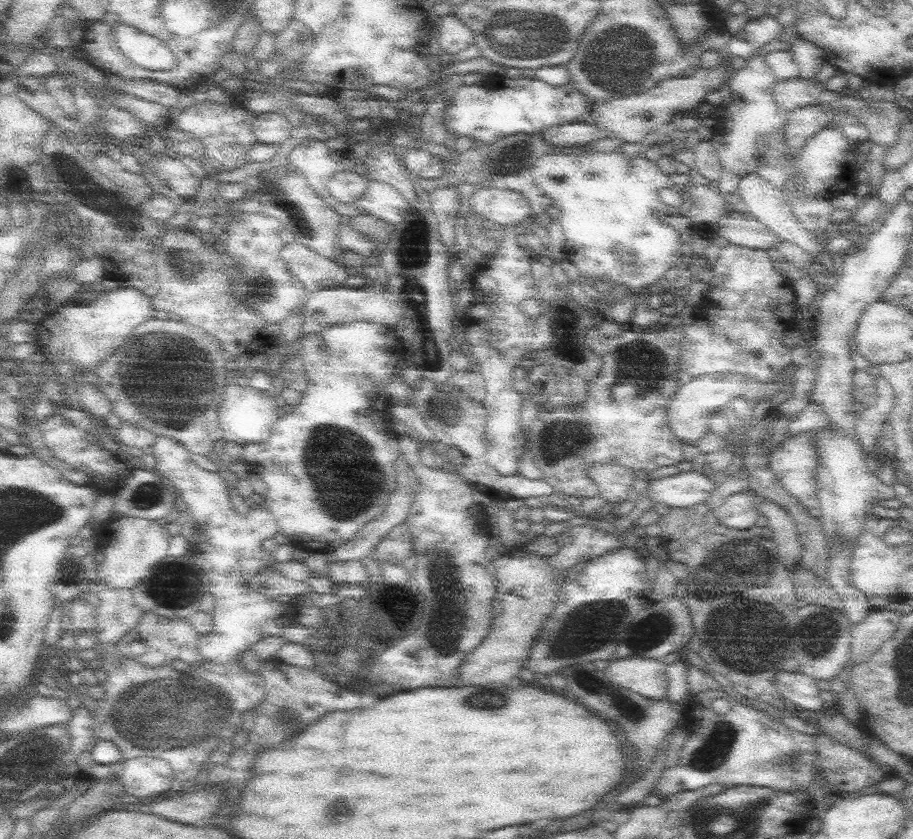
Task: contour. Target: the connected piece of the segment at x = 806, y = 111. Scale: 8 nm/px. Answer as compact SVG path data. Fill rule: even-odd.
M811 104L790 112L785 126L785 141L791 154L798 154L814 134L833 124L835 104Z

